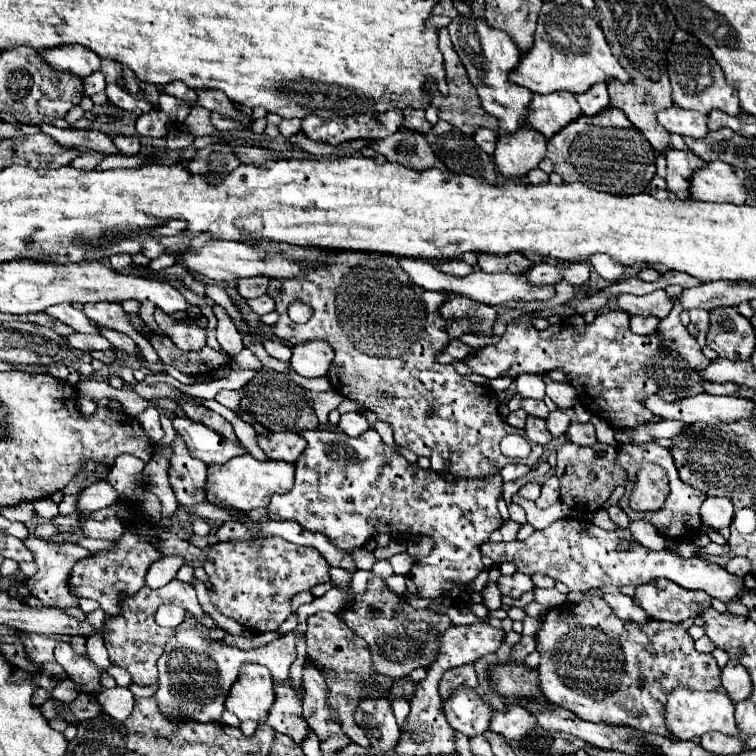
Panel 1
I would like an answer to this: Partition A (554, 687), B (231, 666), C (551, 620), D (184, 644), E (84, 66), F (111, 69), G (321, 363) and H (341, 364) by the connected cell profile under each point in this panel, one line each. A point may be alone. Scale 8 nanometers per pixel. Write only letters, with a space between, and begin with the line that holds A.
A C
B D
E
F
G
H

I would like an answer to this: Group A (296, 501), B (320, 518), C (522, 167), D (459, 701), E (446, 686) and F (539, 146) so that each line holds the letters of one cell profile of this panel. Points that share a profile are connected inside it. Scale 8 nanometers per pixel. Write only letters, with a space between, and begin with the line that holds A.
A B
C F
D
E

